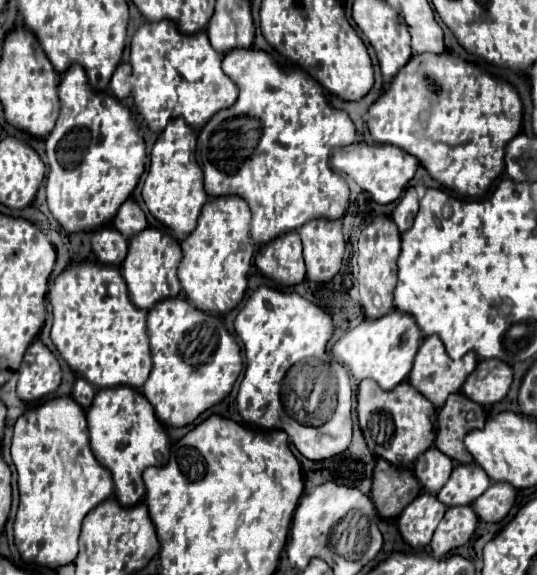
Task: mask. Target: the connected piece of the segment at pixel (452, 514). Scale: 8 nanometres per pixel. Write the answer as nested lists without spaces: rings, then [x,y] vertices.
[[[469,504],[447,508],[447,512],[431,540],[433,556],[443,558],[449,554],[449,550],[465,544],[473,536],[477,522],[479,522],[479,516],[475,514],[475,510]]]

